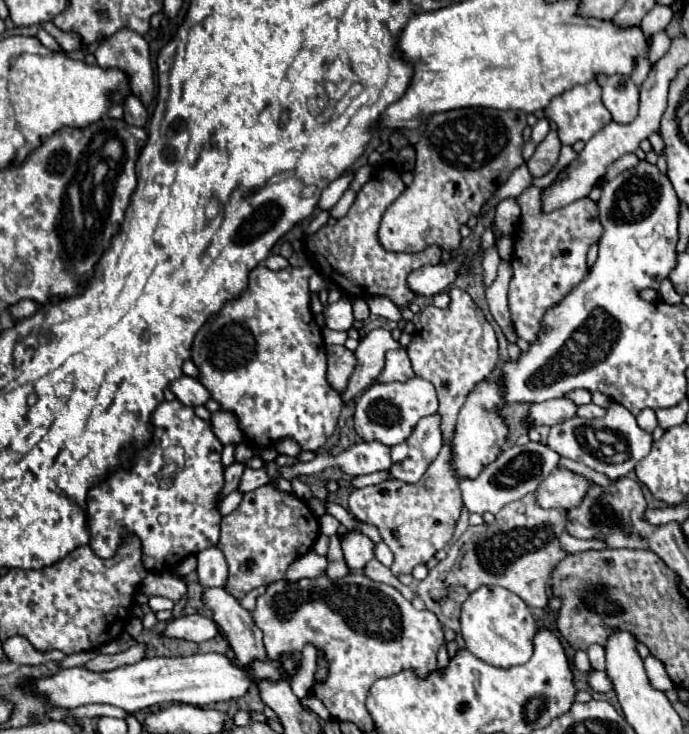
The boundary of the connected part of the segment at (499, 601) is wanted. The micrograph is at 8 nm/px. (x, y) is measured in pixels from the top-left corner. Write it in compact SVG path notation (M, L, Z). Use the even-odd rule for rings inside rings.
M485 585L473 591L461 609L461 635L465 647L487 665L509 669L529 661L533 655L533 637L537 633L537 621L521 597L509 589L497 585Z

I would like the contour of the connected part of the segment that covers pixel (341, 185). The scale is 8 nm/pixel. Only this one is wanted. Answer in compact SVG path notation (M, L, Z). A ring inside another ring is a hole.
M345 173L339 179L335 179L331 185L327 185L327 189L323 189L323 193L319 197L319 209L329 211L341 199L341 195L347 191L351 179L353 179L353 175L351 173Z

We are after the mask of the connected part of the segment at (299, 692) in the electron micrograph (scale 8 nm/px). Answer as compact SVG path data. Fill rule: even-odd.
M305 647L303 649L303 659L301 659L301 665L299 665L299 671L291 679L293 693L299 699L303 699L303 697L309 695L309 691L313 687L313 681L315 681L315 671L317 671L317 653L315 653L315 647Z

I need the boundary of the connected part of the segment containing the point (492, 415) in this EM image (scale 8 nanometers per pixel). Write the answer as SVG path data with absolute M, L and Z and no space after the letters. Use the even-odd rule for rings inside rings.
M491 379L481 381L467 395L467 401L463 403L459 417L457 417L455 435L451 439L451 467L457 475L457 479L479 477L479 473L483 471L483 465L489 465L501 453L501 447L507 439L507 425L497 411L499 403L501 403L499 387Z

